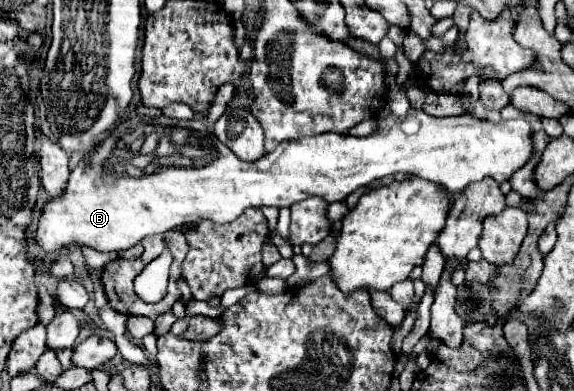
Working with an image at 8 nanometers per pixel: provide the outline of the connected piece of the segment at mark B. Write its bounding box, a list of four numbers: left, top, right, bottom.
[35,107,533,255]

